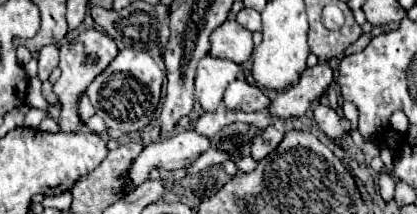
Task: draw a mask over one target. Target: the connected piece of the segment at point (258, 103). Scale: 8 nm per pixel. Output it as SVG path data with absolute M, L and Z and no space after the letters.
M235 80L227 86L223 104L227 110L259 112L269 106L269 100L257 86L249 86L245 80Z

